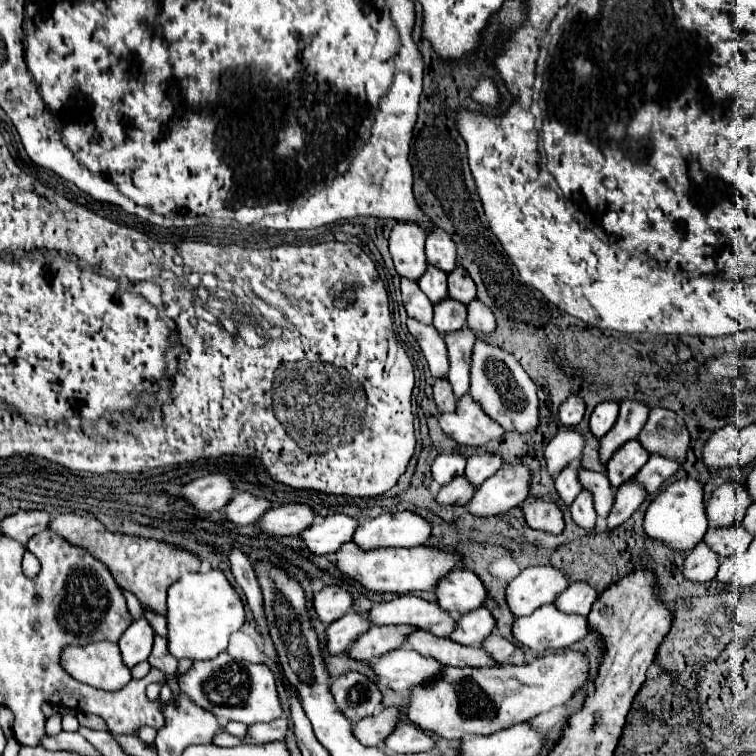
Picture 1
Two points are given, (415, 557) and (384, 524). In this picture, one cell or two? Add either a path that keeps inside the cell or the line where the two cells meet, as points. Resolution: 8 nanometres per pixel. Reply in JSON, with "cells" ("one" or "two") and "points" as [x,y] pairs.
{"cells":"two","points":[[351,541],[353,543],[356,543],[363,551],[374,551],[386,548],[411,548],[429,544]]}

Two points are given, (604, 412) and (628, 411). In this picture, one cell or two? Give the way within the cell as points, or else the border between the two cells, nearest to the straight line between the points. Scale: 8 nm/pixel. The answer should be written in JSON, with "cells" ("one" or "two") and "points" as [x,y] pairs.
{"cells":"two","points":[[599,439],[610,432],[613,425],[617,422],[619,402]]}

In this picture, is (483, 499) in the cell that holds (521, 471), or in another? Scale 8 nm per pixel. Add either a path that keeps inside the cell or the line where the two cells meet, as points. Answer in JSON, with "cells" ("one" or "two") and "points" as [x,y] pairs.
{"cells":"one","points":[[507,487]]}

